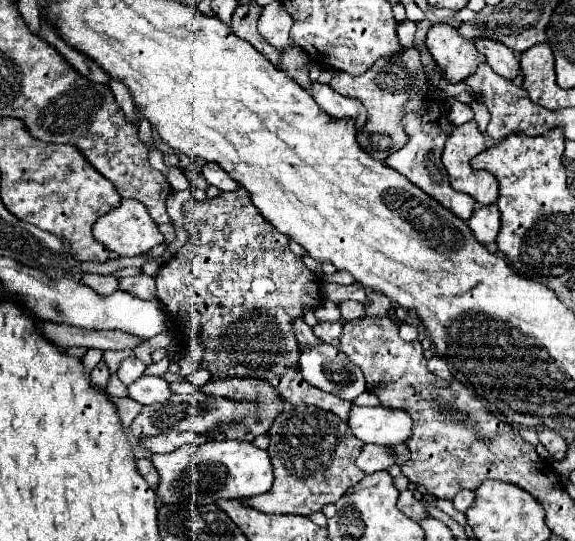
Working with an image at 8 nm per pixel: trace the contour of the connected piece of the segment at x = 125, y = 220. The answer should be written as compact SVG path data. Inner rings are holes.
M122 199L120 207L108 211L106 215L102 215L92 229L92 235L96 241L104 243L112 253L122 255L122 257L134 257L134 255L142 255L148 253L154 245L160 245L164 241L162 233L158 231L158 225L152 221L152 217L148 215L146 207L140 201L134 199Z

